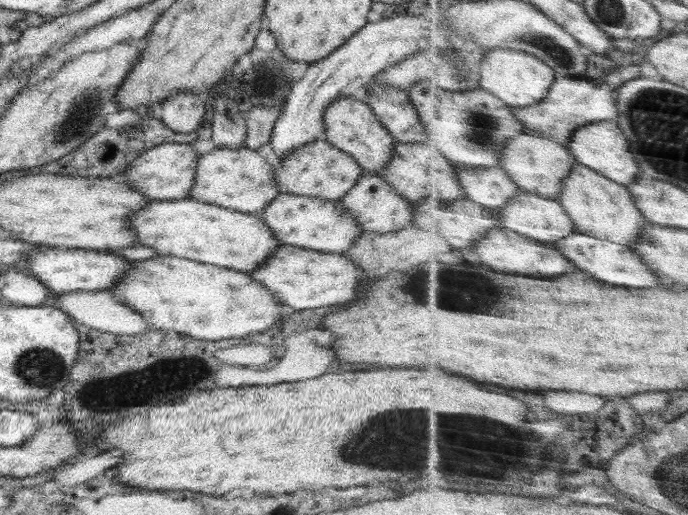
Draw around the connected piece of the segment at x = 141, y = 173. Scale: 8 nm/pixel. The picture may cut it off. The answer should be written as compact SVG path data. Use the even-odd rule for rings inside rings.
M162 143L141 152L134 160L129 161L124 172L128 176L127 182L150 201L188 199L200 155L191 143Z

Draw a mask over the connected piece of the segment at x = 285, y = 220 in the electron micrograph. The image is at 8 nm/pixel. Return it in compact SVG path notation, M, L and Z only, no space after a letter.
M278 193L264 210L258 212L258 216L270 227L270 231L282 245L322 253L344 253L350 250L350 246L354 246L358 235L363 234L361 226L339 200Z

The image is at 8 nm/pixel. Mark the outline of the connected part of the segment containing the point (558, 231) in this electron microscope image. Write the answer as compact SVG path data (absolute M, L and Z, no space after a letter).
M523 192L521 196L510 201L508 205L496 209L495 213L505 229L511 229L519 234L534 238L536 241L555 242L568 239L578 233L577 223L565 206L556 198L543 197L539 194Z

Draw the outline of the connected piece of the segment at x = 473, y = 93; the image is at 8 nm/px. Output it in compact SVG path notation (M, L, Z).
M418 81L406 93L425 126L425 145L433 151L440 146L452 162L463 167L498 167L501 152L514 137L525 133L525 122L517 117L514 107L482 88L452 92Z

